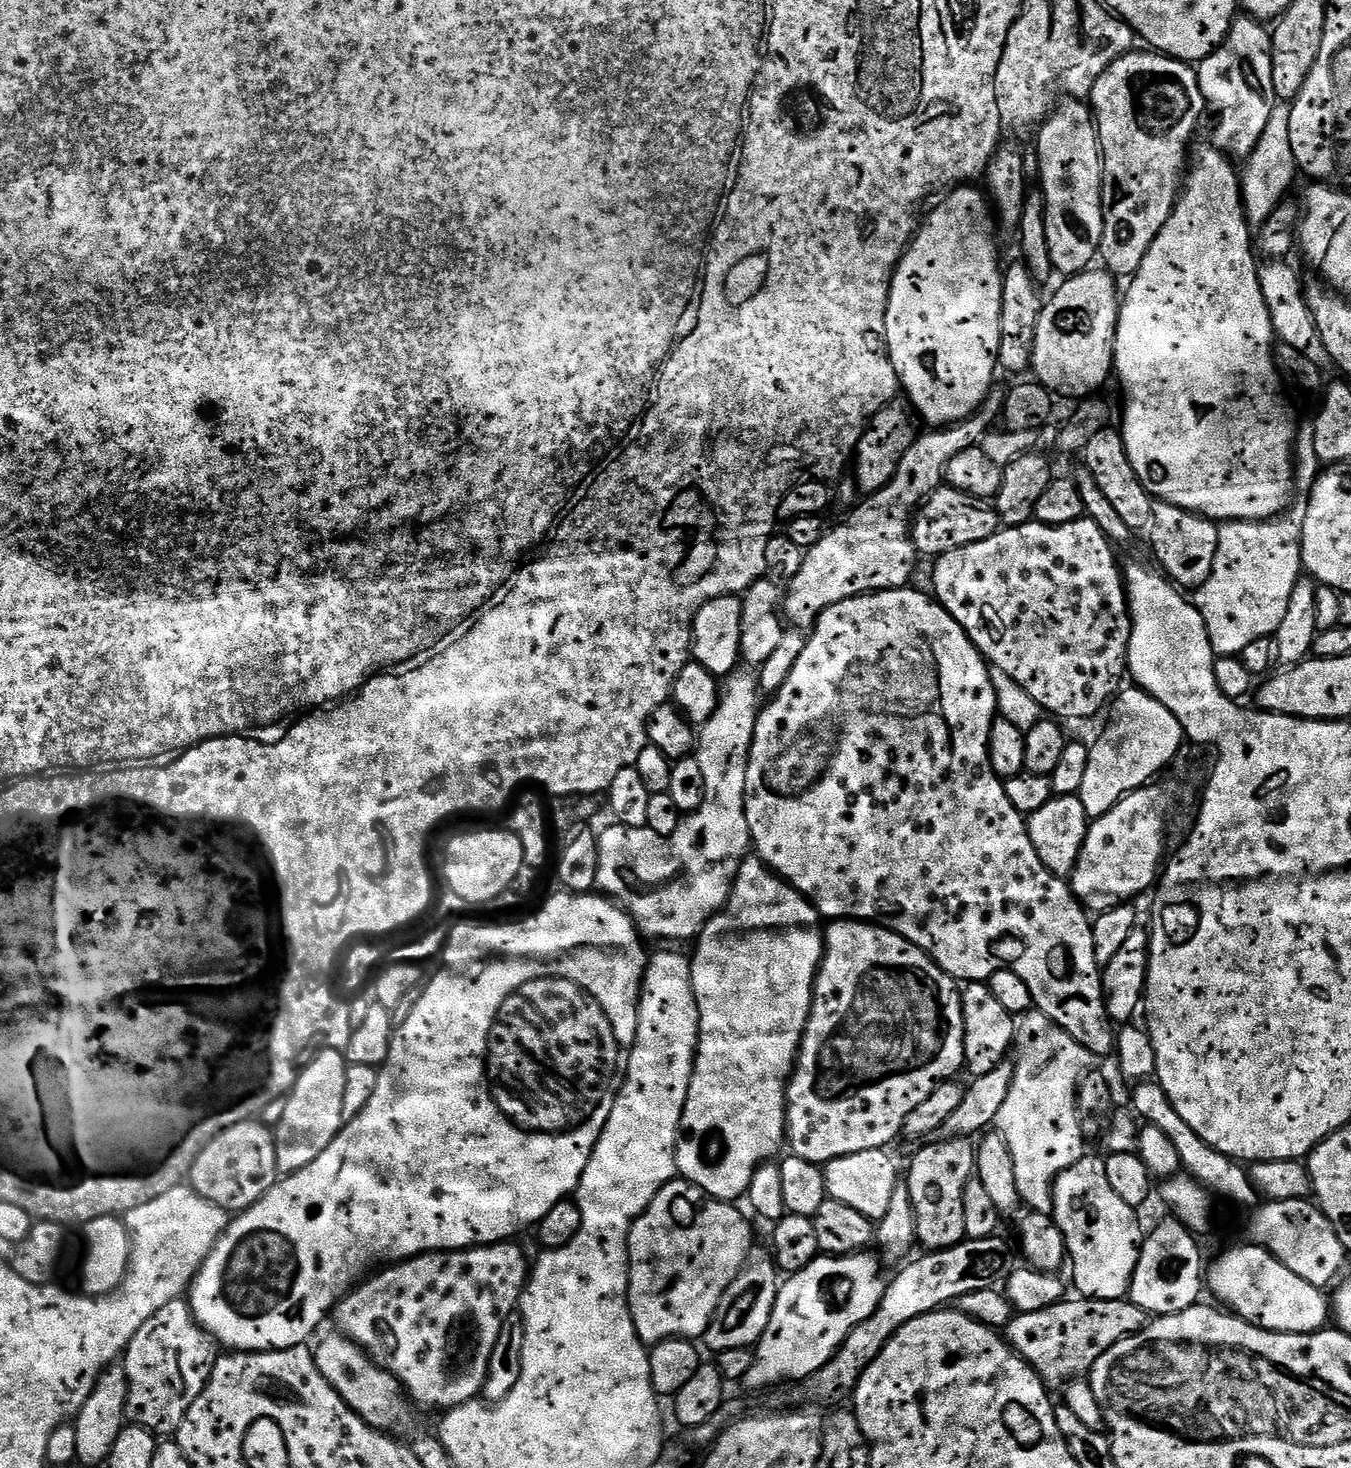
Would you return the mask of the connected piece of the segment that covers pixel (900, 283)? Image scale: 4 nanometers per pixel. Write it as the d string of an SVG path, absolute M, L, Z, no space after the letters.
M956 186L947 193L948 196L932 213L923 217L918 231L912 238L911 245L904 257L900 259L900 265L892 275L890 286L890 298L886 310L886 334L884 342L888 345L888 357L892 359L892 365L896 376L900 380L903 395L912 399L914 407L920 411L919 419L925 420L928 426L951 426L962 420L975 416L981 408L985 407L988 391L992 388L992 379L998 373L998 357L1000 355L1000 331L1002 330L1002 304L1004 302L1004 274L1005 269L1000 268L1000 244L996 241L996 228L998 220L994 215L993 205L989 197L976 189L976 186Z

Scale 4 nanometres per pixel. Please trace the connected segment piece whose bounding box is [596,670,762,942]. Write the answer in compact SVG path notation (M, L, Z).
M737 670L723 681L722 691L720 693L720 704L714 710L714 714L699 729L694 755L698 766L702 766L702 779L706 781L706 798L702 798L702 806L698 806L696 812L687 813L681 819L678 830L674 830L674 834L669 836L659 836L654 834L647 828L627 828L621 824L609 823L609 828L599 833L598 836L598 870L596 871L596 888L603 895L613 899L625 912L631 916L636 924L636 929L640 931L641 937L645 941L651 940L688 940L695 941L699 936L704 923L714 915L715 912L723 908L725 901L728 900L729 893L732 892L732 882L736 879L736 872L740 868L741 860L745 859L750 852L750 837L748 834L748 823L746 822L746 810L744 809L744 795L746 794L746 766L748 765L748 755L750 754L750 746L754 738L754 730L756 729L756 718L758 709L762 704L762 696L758 691L758 676L755 671Z

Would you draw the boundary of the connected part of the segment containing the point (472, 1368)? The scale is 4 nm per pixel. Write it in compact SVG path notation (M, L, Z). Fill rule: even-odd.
M505 1242L478 1248L465 1248L458 1252L427 1252L425 1256L415 1256L412 1260L401 1260L400 1263L377 1271L371 1278L356 1285L334 1309L336 1324L341 1333L355 1342L358 1347L370 1356L380 1368L385 1368L389 1374L396 1377L406 1389L406 1395L417 1409L440 1408L447 1410L457 1408L468 1400L475 1400L484 1391L484 1382L490 1364L490 1354L494 1352L494 1342L498 1342L498 1334L502 1332L502 1322L517 1311L520 1296L524 1292L525 1283L530 1275L530 1260L524 1257L522 1249L516 1242Z

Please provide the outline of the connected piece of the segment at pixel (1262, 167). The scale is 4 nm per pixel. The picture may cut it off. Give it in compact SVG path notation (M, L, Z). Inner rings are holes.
M1277 103L1276 109L1270 114L1270 122L1266 122L1266 130L1262 130L1258 146L1247 156L1245 164L1248 165L1242 168L1240 178L1244 213L1248 215L1249 225L1262 226L1270 218L1270 214L1274 214L1276 207L1284 203L1289 195L1288 187L1298 177L1294 150L1290 146L1290 107L1287 103Z

